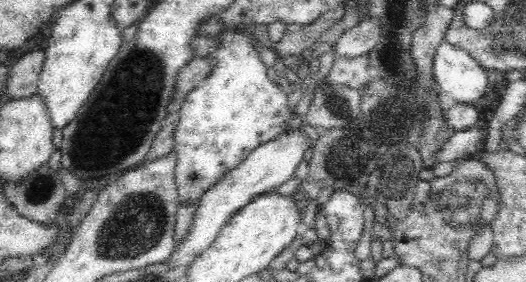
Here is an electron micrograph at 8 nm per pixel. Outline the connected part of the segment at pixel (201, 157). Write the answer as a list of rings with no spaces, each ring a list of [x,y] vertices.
[[[231,28],[225,29],[220,34],[218,34],[218,38],[220,44],[218,49],[213,53],[209,54],[208,57],[212,59],[212,61],[217,61],[213,64],[213,69],[211,73],[203,81],[199,82],[199,85],[195,87],[195,89],[190,90],[189,93],[185,96],[185,101],[181,103],[180,117],[179,121],[176,124],[176,128],[172,129],[174,132],[174,159],[175,159],[175,169],[173,169],[174,182],[177,185],[177,191],[179,191],[179,199],[181,201],[193,201],[193,199],[197,199],[197,197],[201,197],[201,193],[205,193],[205,191],[209,192],[213,187],[215,187],[215,181],[217,181],[217,177],[223,177],[223,174],[227,173],[229,170],[232,170],[234,167],[237,167],[239,163],[241,163],[245,157],[247,157],[254,149],[257,149],[260,145],[264,143],[273,141],[276,137],[279,137],[283,133],[283,125],[289,121],[291,122],[291,117],[295,115],[291,115],[291,111],[287,109],[287,95],[283,88],[278,86],[277,81],[269,80],[267,77],[267,66],[263,64],[263,61],[259,58],[259,52],[257,51],[257,40],[252,36],[249,36],[243,28]]]

